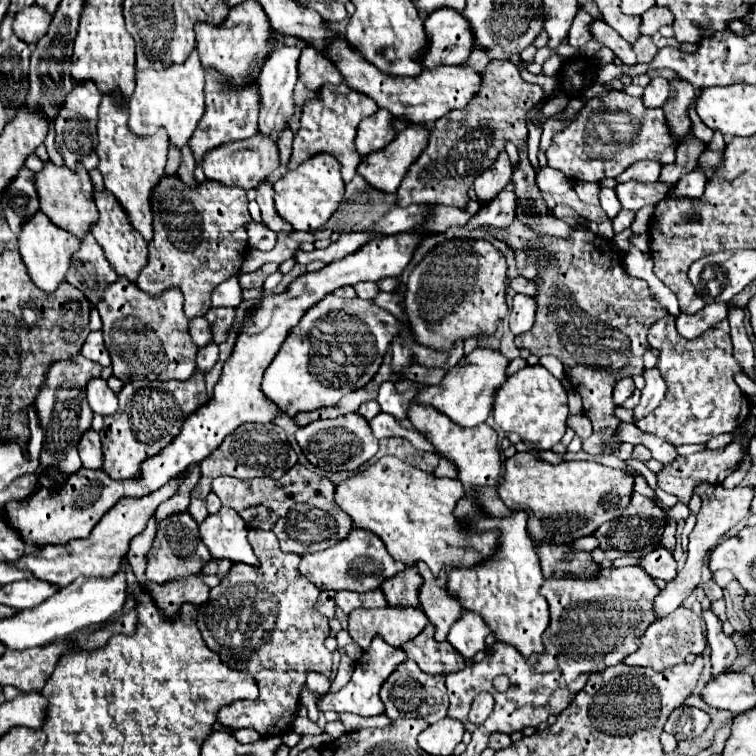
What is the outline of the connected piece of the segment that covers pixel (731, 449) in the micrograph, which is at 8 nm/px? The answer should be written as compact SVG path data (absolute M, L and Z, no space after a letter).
M728 444L724 450L702 450L690 456L676 456L674 462L666 464L660 472L658 472L658 486L664 492L670 492L678 498L678 502L688 504L690 496L694 494L694 488L700 482L708 482L708 484L720 484L728 474L732 474L738 468L740 462L740 444Z

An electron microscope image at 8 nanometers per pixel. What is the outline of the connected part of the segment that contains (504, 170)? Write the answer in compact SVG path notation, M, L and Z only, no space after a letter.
M500 152L496 162L488 170L484 170L476 176L474 190L482 202L488 202L510 182L510 178L512 178L510 158L506 152Z

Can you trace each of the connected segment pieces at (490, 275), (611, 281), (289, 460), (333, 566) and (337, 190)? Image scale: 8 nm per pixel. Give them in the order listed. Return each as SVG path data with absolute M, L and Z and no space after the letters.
M448 238L440 246L432 248L420 262L414 266L404 296L404 310L410 322L410 328L418 340L418 344L426 344L430 348L450 348L454 340L492 334L496 324L508 314L506 306L506 258L502 252L492 246L488 240L474 238Z
M514 220L508 228L494 228L494 236L502 238L512 250L516 268L520 270L520 276L526 280L532 280L538 284L536 300L536 322L530 328L528 334L522 334L514 340L518 350L528 350L530 354L544 356L552 354L558 356L564 364L566 376L574 390L582 396L584 402L584 414L590 418L594 432L584 442L584 452L598 456L598 454L610 454L602 448L602 442L618 444L614 440L614 428L618 426L618 420L614 418L614 402L612 402L612 388L620 378L642 374L644 372L644 352L648 350L646 332L650 324L664 318L668 312L652 300L648 284L640 278L630 276L624 270L622 254L614 248L610 240L604 240L602 236L596 236L586 226L574 226L570 230L568 238L558 236L534 236L532 232L526 234L526 224L520 220Z
M268 422L268 424L242 424L240 428L236 428L230 436L226 436L226 440L206 458L200 462L202 466L202 476L200 482L196 484L196 488L192 490L194 498L206 498L208 492L212 490L212 480L218 476L234 476L234 478L260 478L260 476L270 476L270 478L278 478L282 474L286 474L292 466L296 464L296 452L292 450L292 446L286 440L286 432Z
M352 528L350 536L346 536L342 544L336 544L334 548L328 548L322 552L306 554L302 556L302 562L300 562L300 574L304 578L308 578L320 590L334 590L334 592L338 590L354 590L354 592L376 590L382 584L382 580L394 576L402 568L404 564L394 560L386 552L386 546L382 544L382 540L378 540L378 536L374 536L372 532L360 530L360 528Z
M320 152L318 156L308 158L296 170L288 170L280 180L276 180L274 192L278 214L288 224L292 224L294 230L320 230L344 200L344 180L340 176L340 164L334 156Z

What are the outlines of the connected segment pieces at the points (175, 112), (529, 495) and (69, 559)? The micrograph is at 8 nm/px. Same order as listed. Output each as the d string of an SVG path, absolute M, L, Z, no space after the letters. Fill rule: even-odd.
M194 50L186 62L182 64L170 64L162 70L148 68L136 72L136 88L130 96L130 130L134 130L138 136L154 134L160 126L168 130L170 144L184 146L198 120L204 112L204 66L200 64L198 52Z
M516 452L512 458L504 462L506 472L500 482L498 494L502 502L512 510L526 510L528 512L528 534L536 544L570 544L582 536L592 534L598 526L608 520L614 520L622 514L622 510L630 502L634 478L616 470L602 466L598 462L562 462L562 464L548 464L536 458L530 452Z
M170 480L166 486L160 490L152 492L150 496L144 496L142 500L118 500L104 516L102 520L92 528L90 536L84 540L70 540L68 544L46 544L34 554L22 556L20 560L12 562L20 570L32 572L32 576L50 582L56 588L64 588L70 582L74 582L78 576L88 576L88 578L108 578L114 576L120 570L120 560L128 552L130 540L140 534L148 522L148 518L156 512L156 506L170 498L178 488L176 480Z

